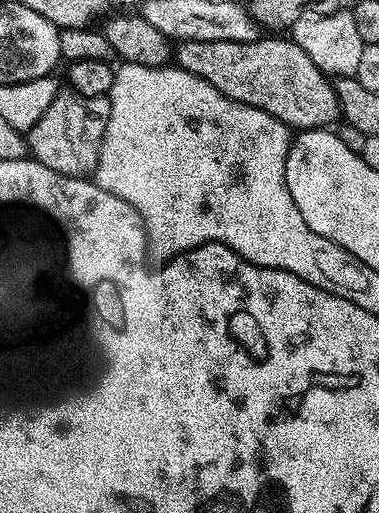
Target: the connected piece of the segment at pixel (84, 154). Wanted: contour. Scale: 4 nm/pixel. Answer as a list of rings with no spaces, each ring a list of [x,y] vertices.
[[[70,89],[60,90],[55,103],[41,117],[41,121],[26,132],[30,154],[38,163],[59,175],[94,176],[110,112],[111,100],[106,95],[85,97]]]

